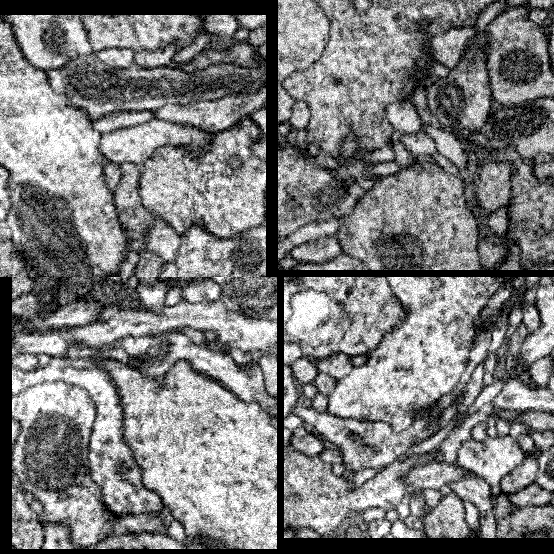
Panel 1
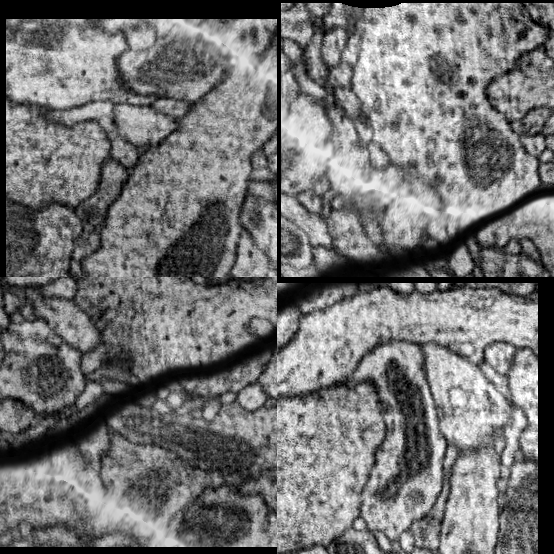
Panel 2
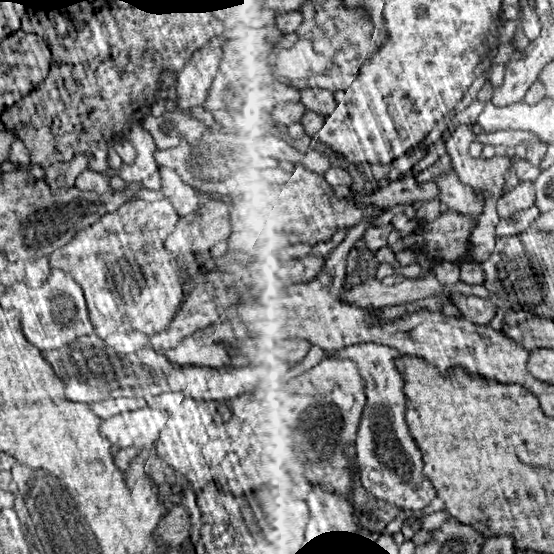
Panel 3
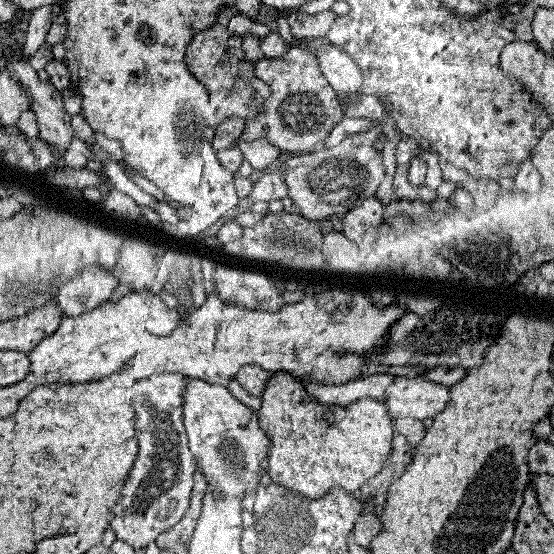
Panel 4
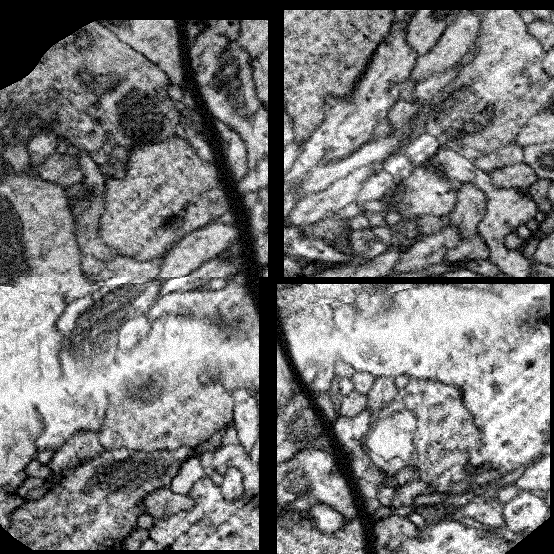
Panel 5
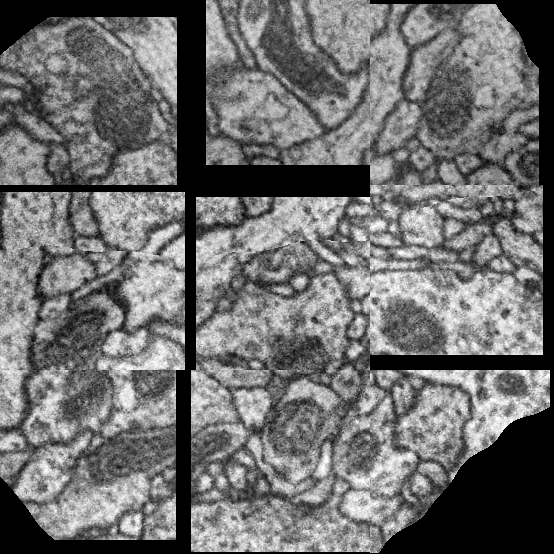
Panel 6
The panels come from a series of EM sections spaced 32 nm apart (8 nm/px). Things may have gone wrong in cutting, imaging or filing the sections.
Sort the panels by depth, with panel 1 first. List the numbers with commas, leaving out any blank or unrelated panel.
1, 5, 3, 4, 6, 2

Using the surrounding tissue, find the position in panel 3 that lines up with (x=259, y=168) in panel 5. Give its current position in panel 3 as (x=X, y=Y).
(x=362, y=359)

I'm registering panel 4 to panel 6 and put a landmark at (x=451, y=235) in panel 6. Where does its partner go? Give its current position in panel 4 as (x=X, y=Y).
(x=101, y=192)

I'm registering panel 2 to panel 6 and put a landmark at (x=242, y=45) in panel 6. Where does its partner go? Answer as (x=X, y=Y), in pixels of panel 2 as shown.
(x=447, y=475)

